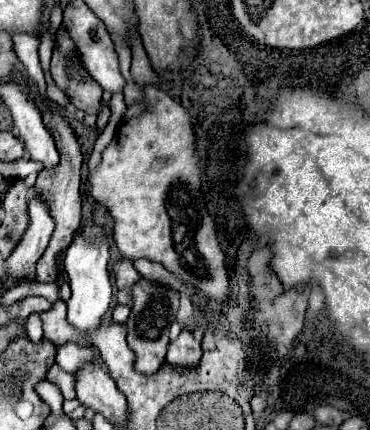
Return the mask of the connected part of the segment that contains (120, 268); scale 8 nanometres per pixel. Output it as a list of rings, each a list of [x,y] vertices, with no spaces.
[[[121,258],[119,262],[115,262],[113,274],[115,274],[115,284],[117,284],[119,290],[131,288],[141,280],[141,274],[133,268],[133,262],[129,258]]]

